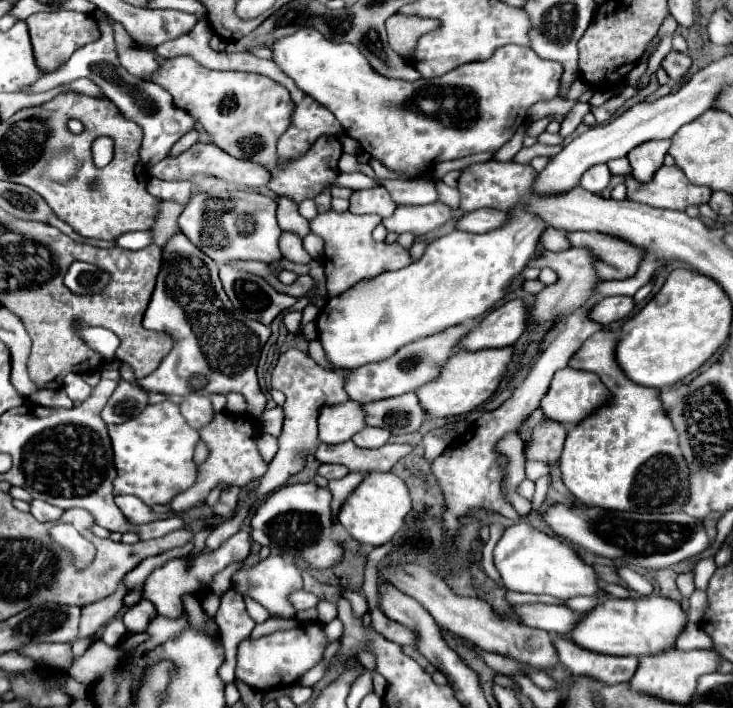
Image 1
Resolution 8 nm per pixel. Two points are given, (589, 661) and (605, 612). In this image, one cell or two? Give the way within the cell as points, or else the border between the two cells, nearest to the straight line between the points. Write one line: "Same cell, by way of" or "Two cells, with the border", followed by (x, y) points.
Two cells, with the border (567, 636), (575, 644), (590, 651), (617, 656), (636, 656), (639, 658)

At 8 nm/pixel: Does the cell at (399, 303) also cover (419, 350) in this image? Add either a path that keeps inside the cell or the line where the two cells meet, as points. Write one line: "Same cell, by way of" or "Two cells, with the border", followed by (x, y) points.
Two cells, with the border (366, 365), (368, 363), (385, 361), (387, 358), (393, 357), (403, 346), (409, 345), (418, 339), (441, 333), (444, 329), (454, 325), (467, 323)

